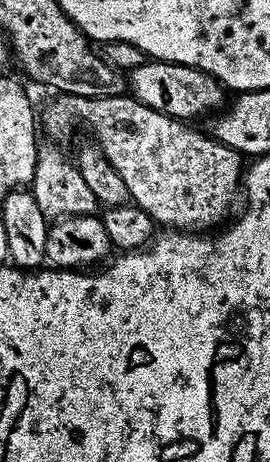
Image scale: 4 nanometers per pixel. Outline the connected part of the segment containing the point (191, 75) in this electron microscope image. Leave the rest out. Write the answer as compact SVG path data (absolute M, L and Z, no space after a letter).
M149 60L147 64L131 70L130 93L146 107L185 123L191 122L191 117L200 117L203 113L215 114L226 105L225 90L209 73L189 65L175 65L169 61Z

